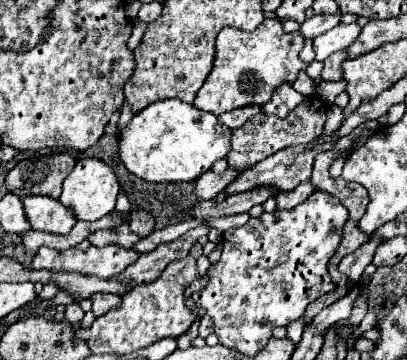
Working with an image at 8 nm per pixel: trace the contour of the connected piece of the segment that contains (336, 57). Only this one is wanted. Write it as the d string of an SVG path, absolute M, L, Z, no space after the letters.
M346 49L332 53L332 55L324 61L322 79L326 79L326 81L338 81L338 79L342 79L342 77L340 77L340 65L342 65L344 59L346 59Z

